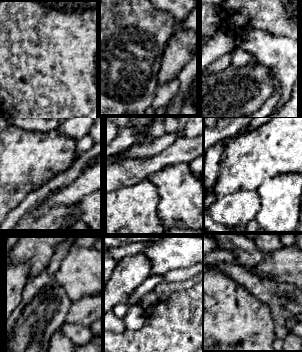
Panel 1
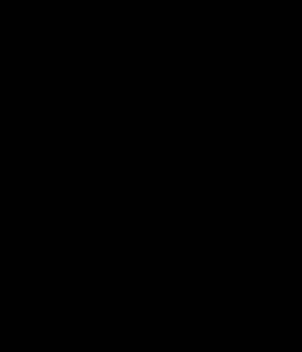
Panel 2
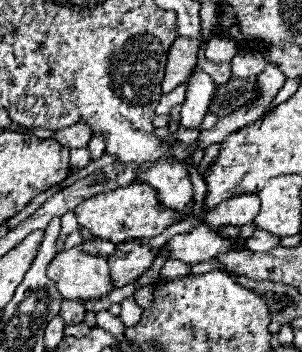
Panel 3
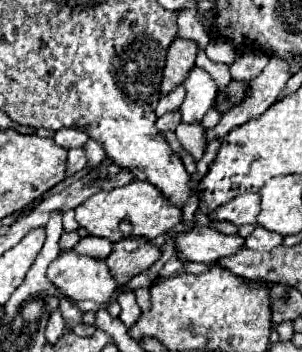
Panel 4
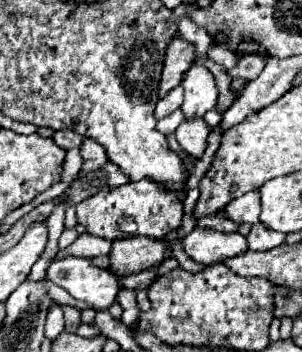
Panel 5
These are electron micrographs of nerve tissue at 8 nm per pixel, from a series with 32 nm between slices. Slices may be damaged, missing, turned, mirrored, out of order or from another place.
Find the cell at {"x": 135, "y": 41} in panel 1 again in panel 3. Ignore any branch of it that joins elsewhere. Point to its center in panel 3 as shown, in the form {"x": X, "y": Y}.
{"x": 76, "y": 40}

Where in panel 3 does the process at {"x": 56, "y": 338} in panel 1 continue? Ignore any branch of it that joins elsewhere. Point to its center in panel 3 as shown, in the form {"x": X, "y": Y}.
{"x": 54, "y": 333}

